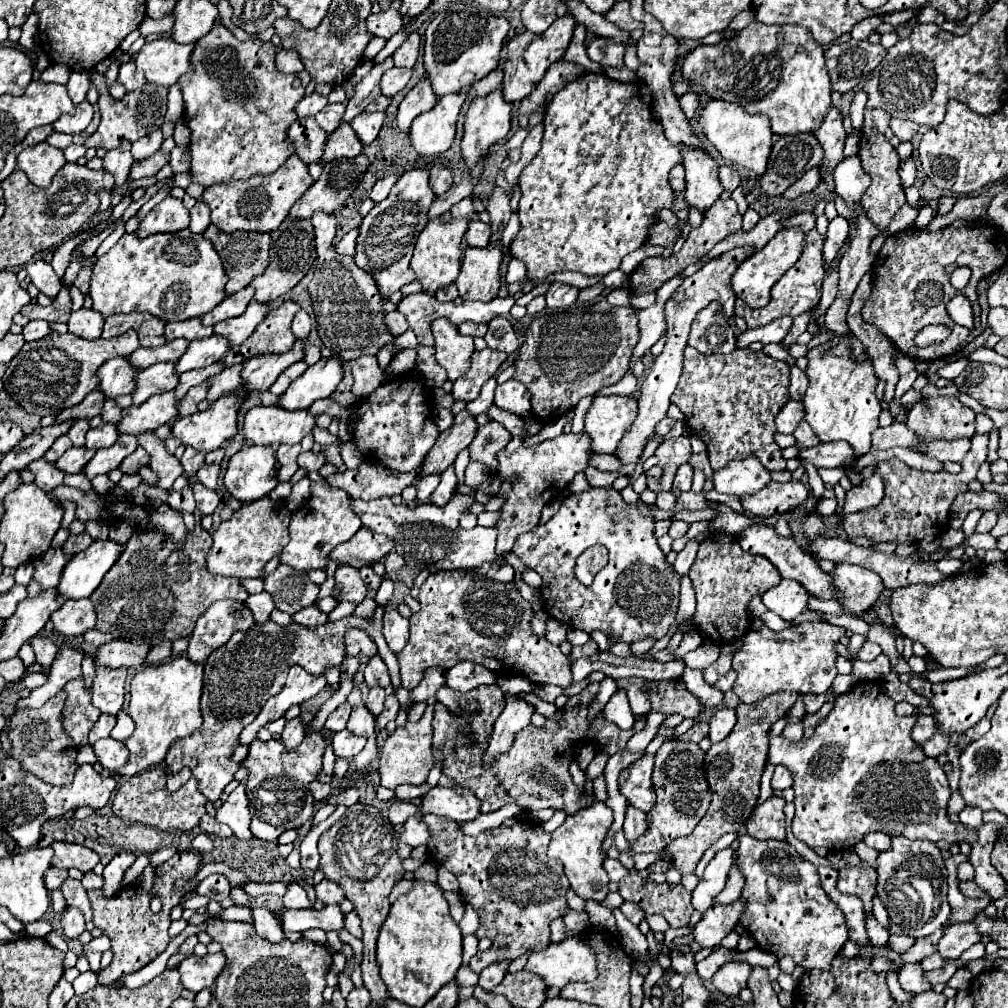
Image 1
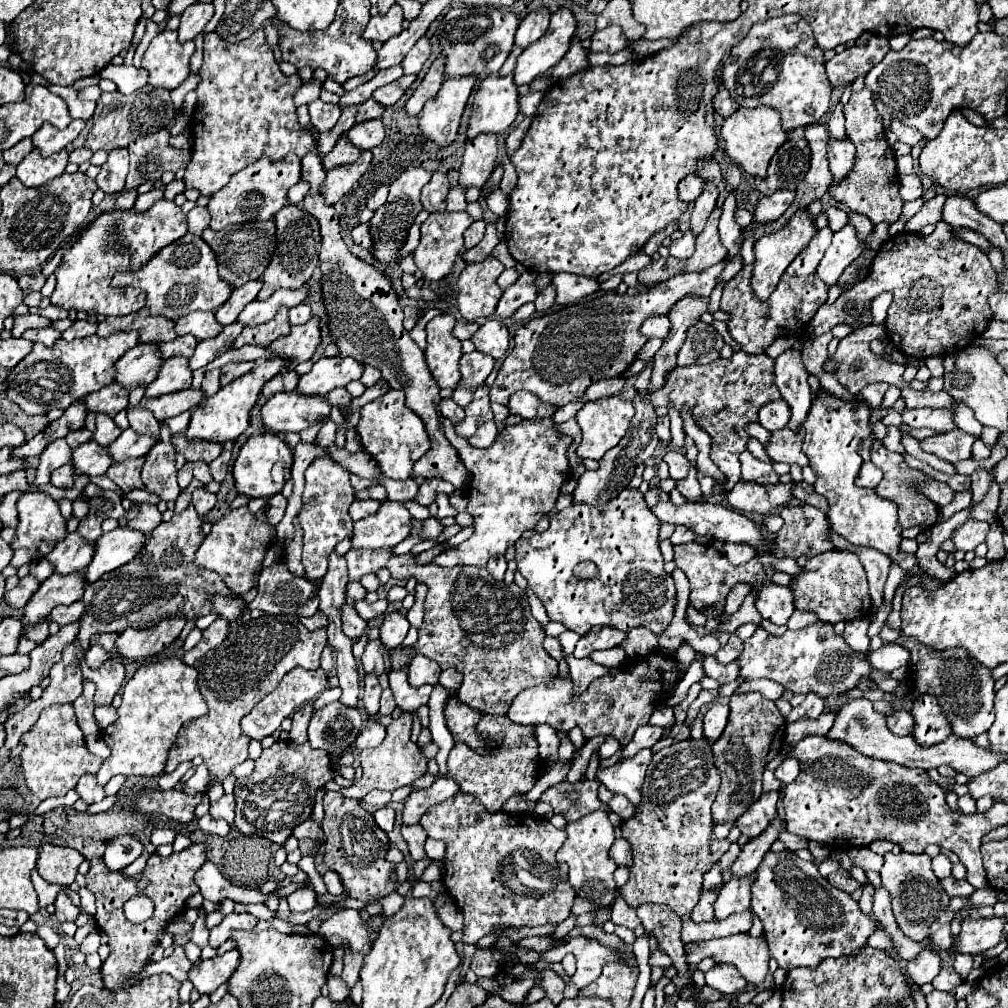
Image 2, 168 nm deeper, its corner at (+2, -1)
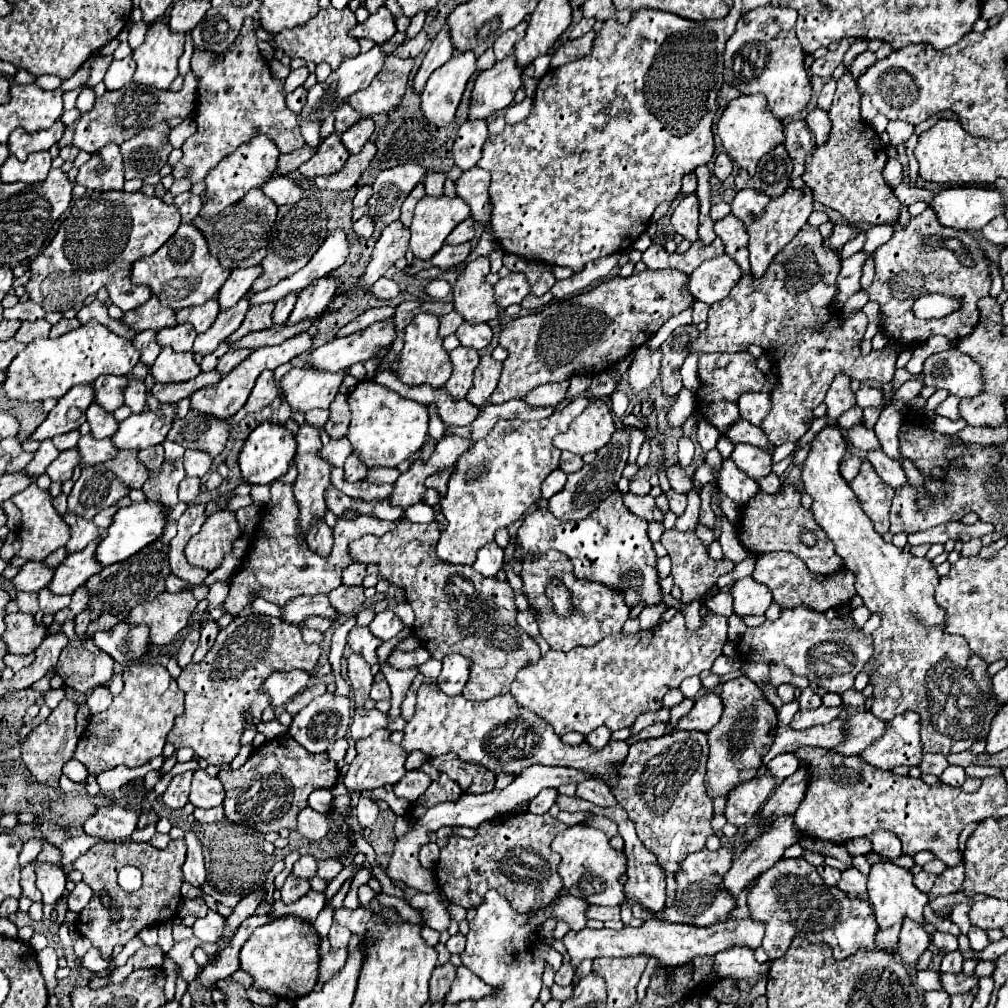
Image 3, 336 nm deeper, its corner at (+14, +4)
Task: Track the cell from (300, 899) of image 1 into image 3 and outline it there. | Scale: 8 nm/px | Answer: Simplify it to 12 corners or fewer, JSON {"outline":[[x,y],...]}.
{"outline":[[290,874],[280,888],[282,902],[292,904],[310,890],[308,878]]}

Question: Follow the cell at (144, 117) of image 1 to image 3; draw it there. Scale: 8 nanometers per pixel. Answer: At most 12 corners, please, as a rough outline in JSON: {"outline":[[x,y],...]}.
{"outline":[[136,84],[106,92],[76,122],[72,144],[94,154],[194,110],[180,92]]}

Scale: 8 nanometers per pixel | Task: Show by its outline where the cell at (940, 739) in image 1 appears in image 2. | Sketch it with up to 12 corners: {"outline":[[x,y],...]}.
{"outline":[[872,701],[844,705],[828,735],[906,767],[948,765],[968,779],[1002,755],[970,739],[924,747],[886,727]]}

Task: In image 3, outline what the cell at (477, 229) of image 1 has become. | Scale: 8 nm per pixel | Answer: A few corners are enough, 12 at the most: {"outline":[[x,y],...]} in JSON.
{"outline":[[474,220],[460,222],[450,236],[448,244],[464,244],[474,236]]}

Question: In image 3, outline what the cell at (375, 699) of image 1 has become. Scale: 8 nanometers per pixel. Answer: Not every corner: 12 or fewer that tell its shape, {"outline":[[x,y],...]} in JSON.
{"outline":[[356,652],[346,658],[354,704],[364,706],[374,678]]}

